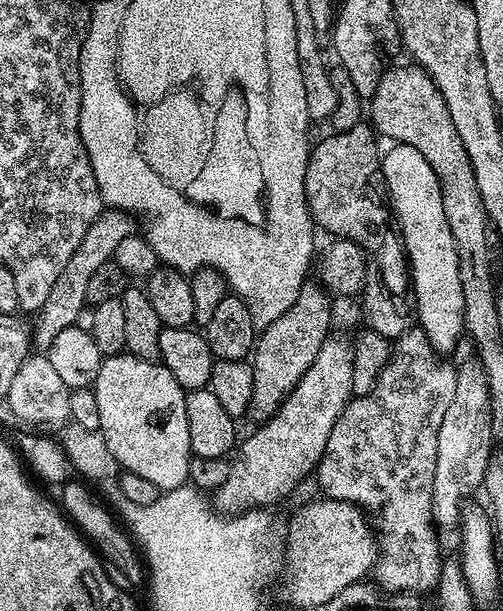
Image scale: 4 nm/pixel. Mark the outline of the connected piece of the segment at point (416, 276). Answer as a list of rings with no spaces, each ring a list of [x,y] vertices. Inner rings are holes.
[[[394,143],[390,152],[386,151],[381,157],[380,179],[387,193],[387,204],[395,217],[396,227],[402,244],[411,277],[411,296],[415,301],[415,320],[427,334],[431,346],[437,353],[446,354],[457,343],[465,332],[465,307],[463,306],[463,285],[459,282],[459,254],[455,254],[455,238],[451,238],[451,226],[447,226],[447,214],[443,214],[443,194],[441,184],[437,181],[435,170],[415,150],[406,144]]]

